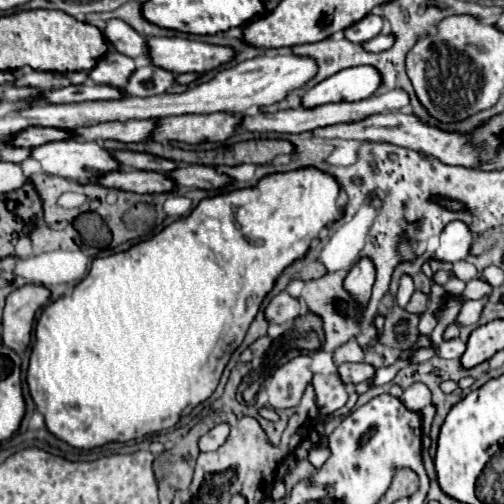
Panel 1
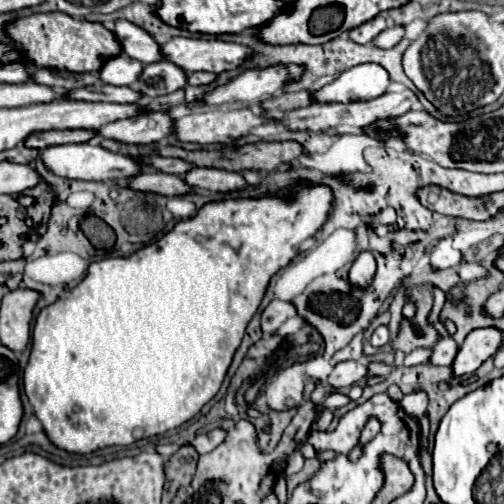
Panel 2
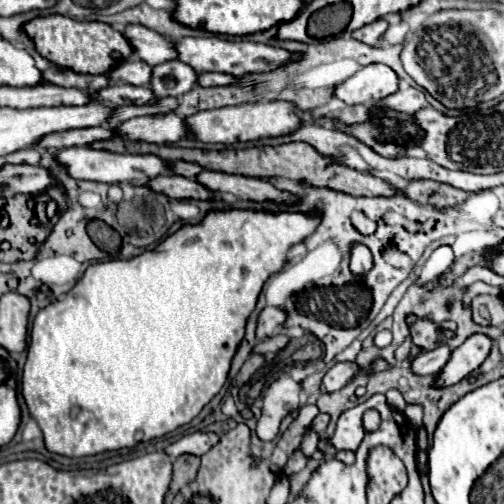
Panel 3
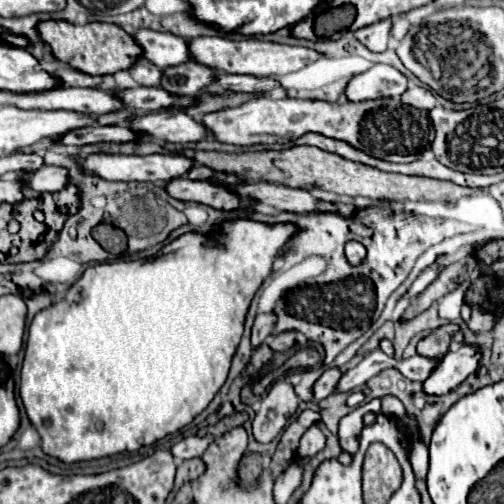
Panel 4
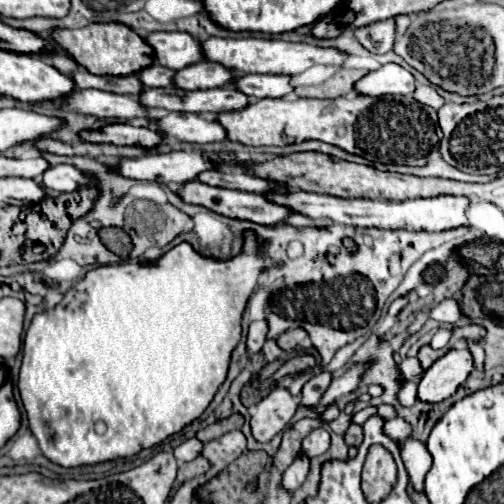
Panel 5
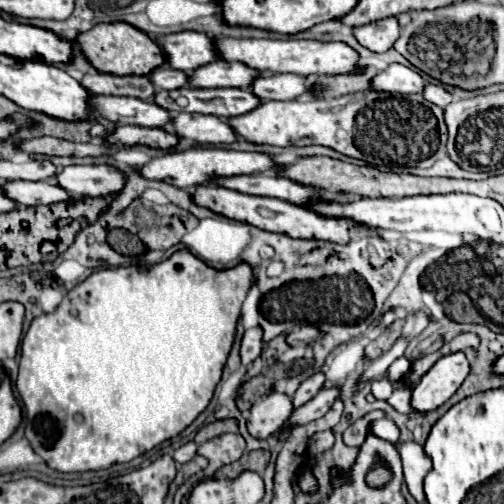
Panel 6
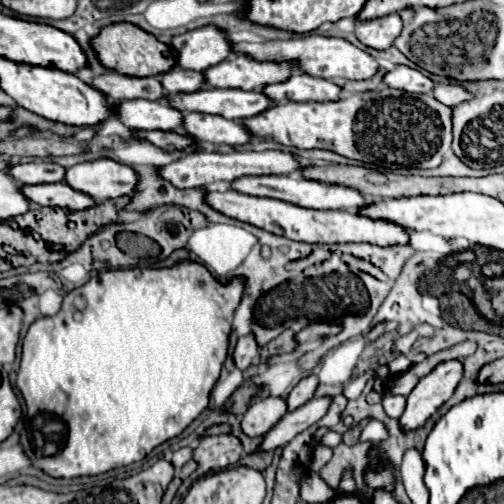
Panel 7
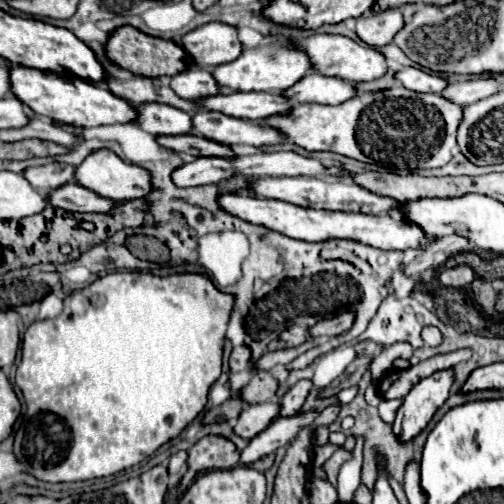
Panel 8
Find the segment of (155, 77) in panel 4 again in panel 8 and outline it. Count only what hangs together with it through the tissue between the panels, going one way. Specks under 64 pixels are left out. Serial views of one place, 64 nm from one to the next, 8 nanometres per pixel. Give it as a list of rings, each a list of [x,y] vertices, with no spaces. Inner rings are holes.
[[[188,66],[184,72],[170,76],[170,88],[180,98],[186,98],[186,100],[198,100],[204,96],[218,94],[218,84],[212,78],[212,74],[196,66]]]

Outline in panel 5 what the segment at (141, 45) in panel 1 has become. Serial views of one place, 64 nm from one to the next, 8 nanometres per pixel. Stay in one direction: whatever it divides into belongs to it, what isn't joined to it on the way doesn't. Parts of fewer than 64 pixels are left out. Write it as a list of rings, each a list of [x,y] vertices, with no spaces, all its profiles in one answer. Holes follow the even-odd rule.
[[[152,32],[144,40],[152,48],[156,62],[170,70],[186,68],[204,58],[200,42],[186,32]]]

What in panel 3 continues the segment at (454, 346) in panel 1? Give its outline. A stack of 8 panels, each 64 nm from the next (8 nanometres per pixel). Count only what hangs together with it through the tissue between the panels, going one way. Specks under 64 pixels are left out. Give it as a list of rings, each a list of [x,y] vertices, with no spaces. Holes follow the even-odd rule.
[[[442,344],[430,352],[420,352],[416,356],[416,360],[412,362],[412,370],[416,374],[432,374],[432,372],[440,372],[446,362],[450,360],[450,354],[452,354],[452,348],[448,344]]]

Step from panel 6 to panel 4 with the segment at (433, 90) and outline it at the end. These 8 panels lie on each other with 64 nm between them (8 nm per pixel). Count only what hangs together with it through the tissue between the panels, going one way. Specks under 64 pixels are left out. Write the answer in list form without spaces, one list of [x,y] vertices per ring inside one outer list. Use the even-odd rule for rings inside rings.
[[[410,86],[402,96],[400,96],[402,104],[408,104],[412,108],[420,108],[420,110],[432,110],[436,106],[436,98],[430,90],[422,88],[422,86]]]

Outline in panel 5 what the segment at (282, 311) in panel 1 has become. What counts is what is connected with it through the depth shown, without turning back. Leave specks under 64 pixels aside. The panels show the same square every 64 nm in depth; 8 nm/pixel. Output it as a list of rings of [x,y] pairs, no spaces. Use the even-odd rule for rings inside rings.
[[[258,320],[250,324],[250,332],[248,332],[248,350],[252,354],[260,352],[264,340],[266,340],[266,332],[268,332],[268,324],[266,320]]]

